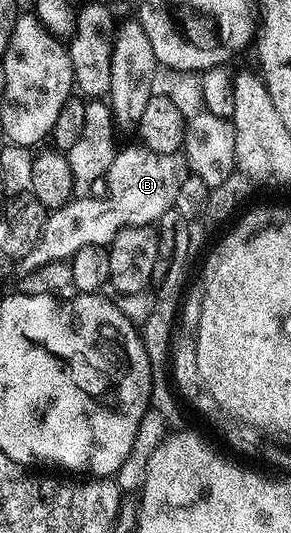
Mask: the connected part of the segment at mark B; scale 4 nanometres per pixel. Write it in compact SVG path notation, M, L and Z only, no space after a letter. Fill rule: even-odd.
M141 146L126 148L122 153L115 155L110 163L110 169L106 171L104 185L106 184L106 196L98 197L98 194L71 198L64 206L53 209L47 215L44 222L44 230L36 242L36 246L26 255L24 261L27 269L39 268L44 264L50 264L53 260L69 261L84 246L109 246L116 238L121 228L140 226L141 224L153 225L165 212L174 207L176 190L180 183L178 176L177 155L161 156L152 150Z

